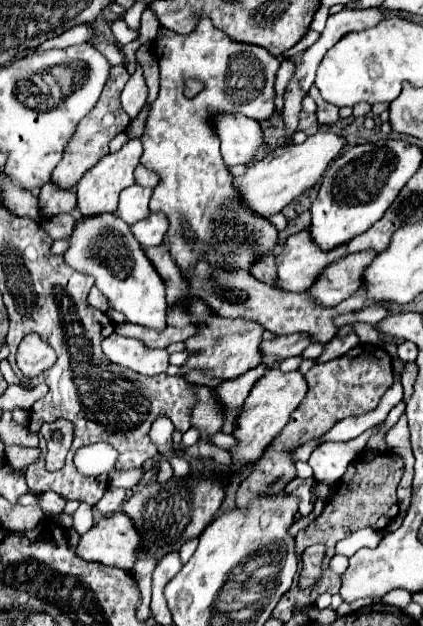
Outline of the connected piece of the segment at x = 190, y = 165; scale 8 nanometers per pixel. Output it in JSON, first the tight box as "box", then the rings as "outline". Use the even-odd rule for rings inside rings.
{"box":[141,18,279,270],"outline":[[[201,18],[197,28],[187,36],[175,34],[161,26],[153,42],[153,52],[159,62],[161,90],[159,98],[151,104],[147,128],[141,138],[141,164],[155,170],[161,176],[161,182],[153,190],[149,208],[151,212],[167,214],[171,222],[167,244],[177,266],[193,266],[201,258],[201,252],[207,252],[213,264],[219,260],[225,262],[225,258],[221,258],[224,252],[213,248],[213,240],[216,237],[215,225],[224,222],[227,217],[226,220],[235,222],[235,228],[239,230],[236,240],[243,246],[233,254],[225,255],[229,256],[229,264],[225,266],[249,270],[251,262],[255,260],[255,250],[251,244],[271,252],[277,244],[277,230],[265,218],[259,218],[241,208],[239,193],[231,184],[231,172],[219,154],[219,138],[211,128],[211,116],[219,112],[239,112],[253,120],[271,118],[275,112],[273,82],[279,70],[279,60],[259,46],[229,40],[227,34],[215,30],[207,18]],[[187,78],[195,78],[205,84],[205,90],[199,92],[193,100],[183,96],[183,80]],[[181,216],[187,218],[191,232],[195,232],[195,244],[183,238]]]}

